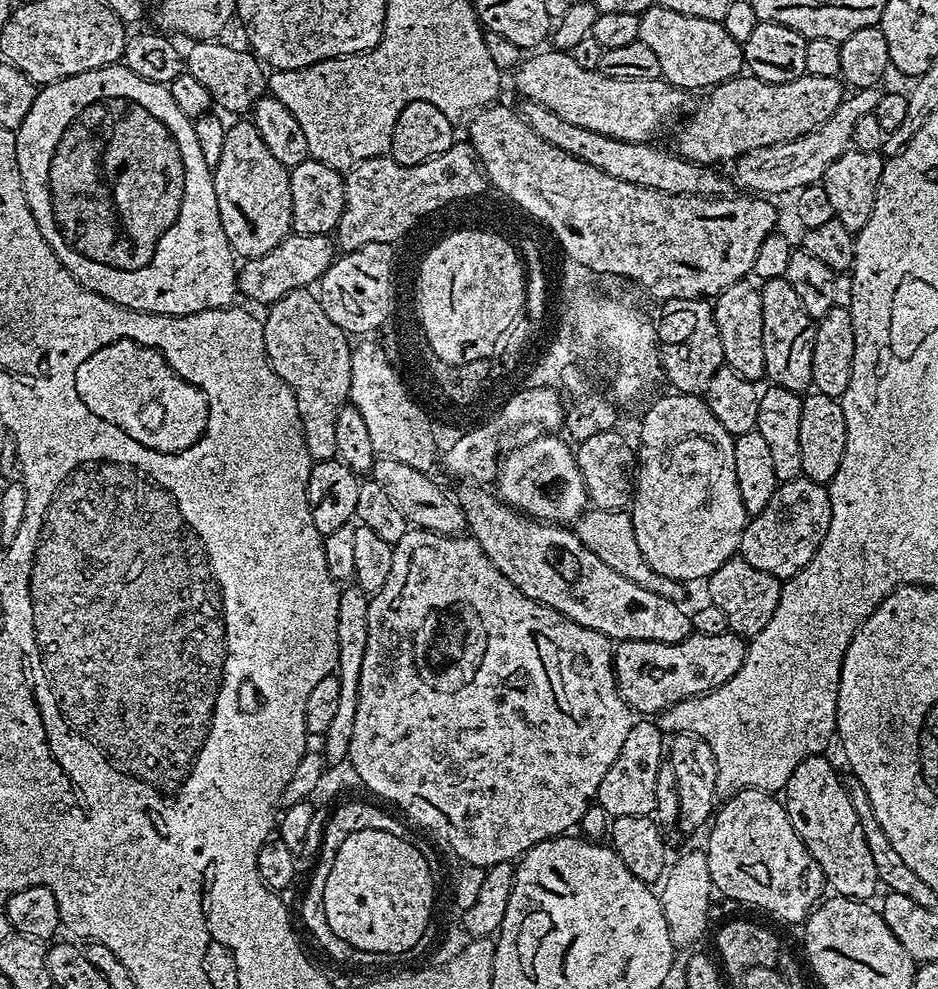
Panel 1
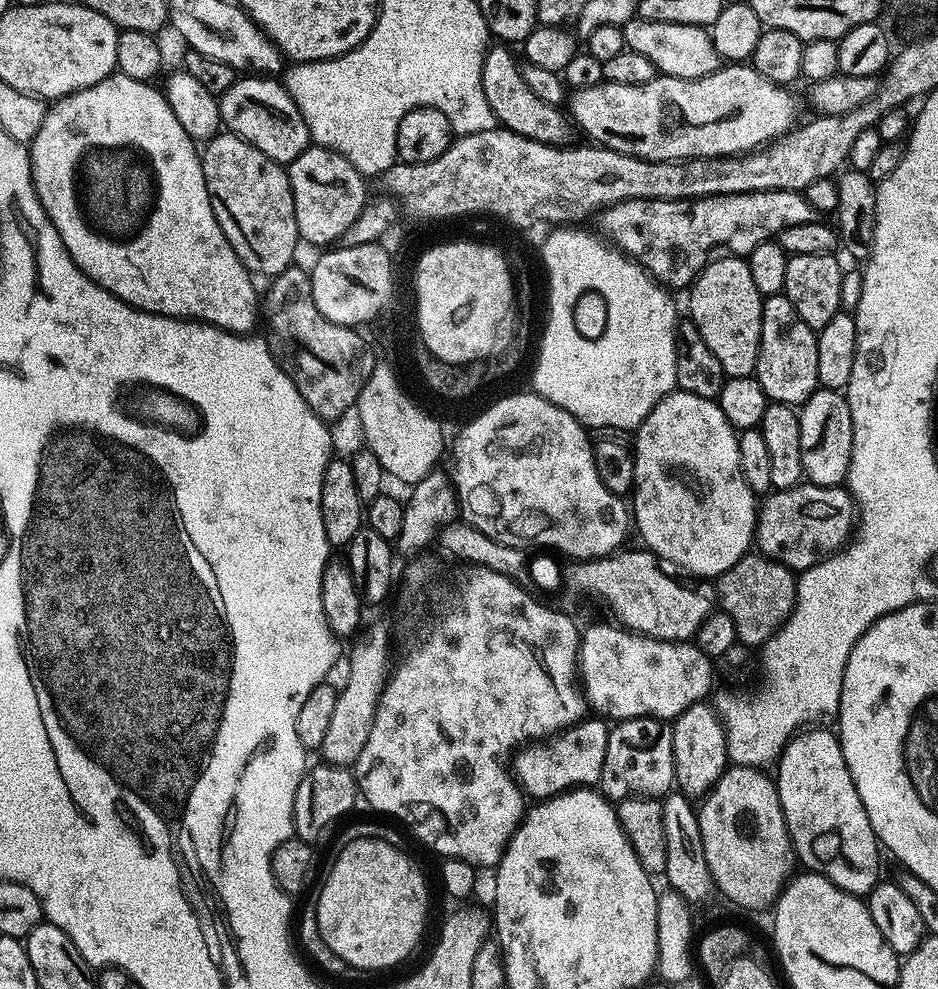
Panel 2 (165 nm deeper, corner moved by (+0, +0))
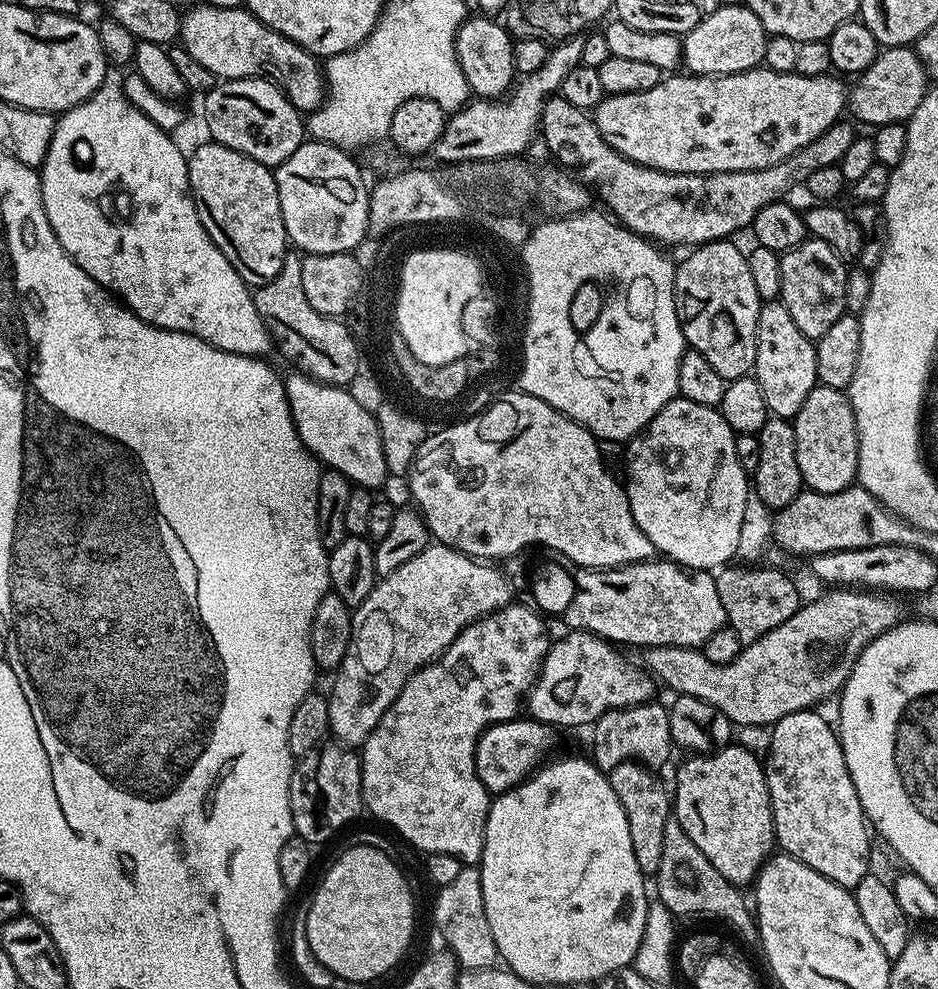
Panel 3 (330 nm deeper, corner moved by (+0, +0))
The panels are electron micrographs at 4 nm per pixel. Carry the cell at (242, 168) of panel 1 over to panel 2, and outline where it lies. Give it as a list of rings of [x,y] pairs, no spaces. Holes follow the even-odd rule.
[[[227,130],[221,131],[203,145],[202,163],[206,190],[210,194],[218,226],[222,226],[222,234],[226,234],[230,246],[236,251],[240,261],[248,267],[249,273],[257,277],[260,275],[274,278],[278,273],[293,267],[295,260],[292,259],[296,256],[300,231],[296,225],[294,194],[288,181],[287,171],[269,156],[262,154],[262,150],[250,146],[250,142]]]

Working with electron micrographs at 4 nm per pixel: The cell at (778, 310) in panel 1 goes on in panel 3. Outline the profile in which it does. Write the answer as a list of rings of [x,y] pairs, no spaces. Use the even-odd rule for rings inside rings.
[[[772,298],[760,305],[759,334],[756,336],[754,375],[764,388],[768,409],[776,418],[792,418],[805,411],[808,395],[818,387],[816,346],[813,337],[799,329],[790,310],[779,299]]]

